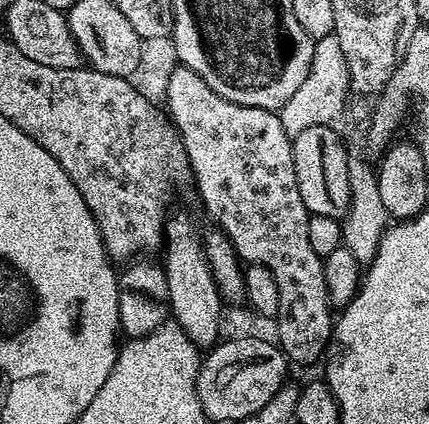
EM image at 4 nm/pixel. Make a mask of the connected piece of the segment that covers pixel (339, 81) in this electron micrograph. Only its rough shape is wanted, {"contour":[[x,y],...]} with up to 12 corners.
{"contour":[[333,33],[313,44],[311,72],[279,111],[295,135],[346,117],[347,60]]}

